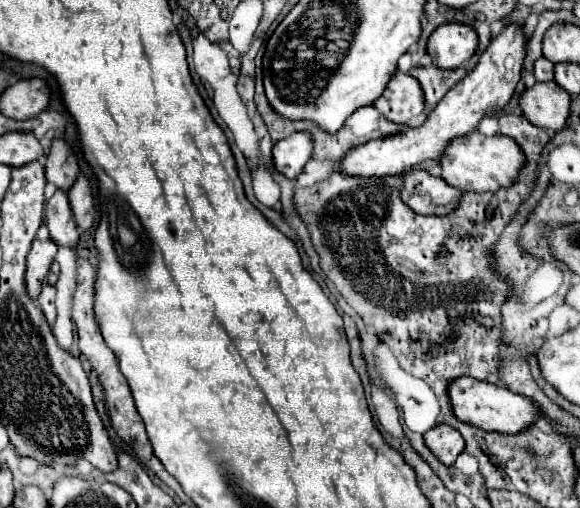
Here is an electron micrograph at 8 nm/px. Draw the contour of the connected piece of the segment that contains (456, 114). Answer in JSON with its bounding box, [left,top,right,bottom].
[341,24,525,176]

